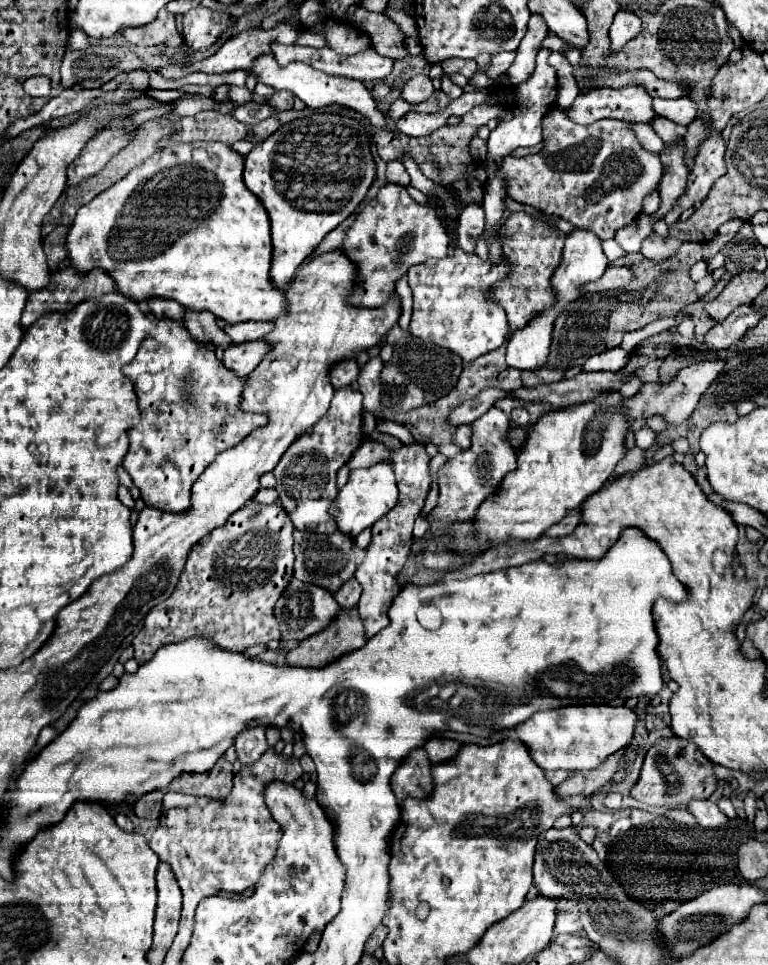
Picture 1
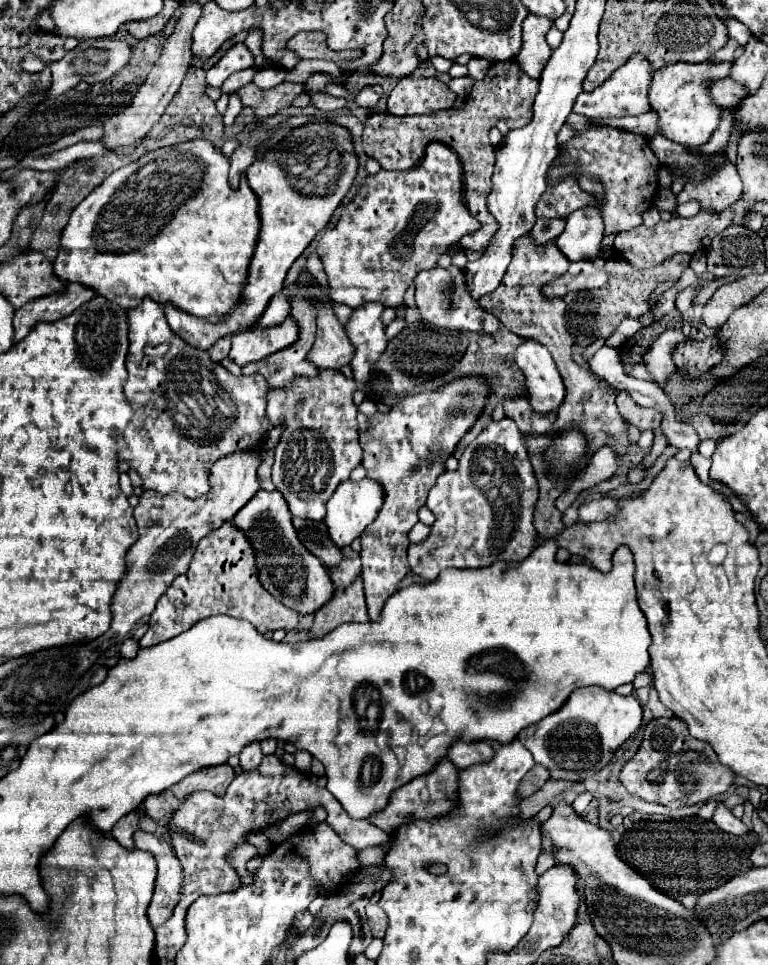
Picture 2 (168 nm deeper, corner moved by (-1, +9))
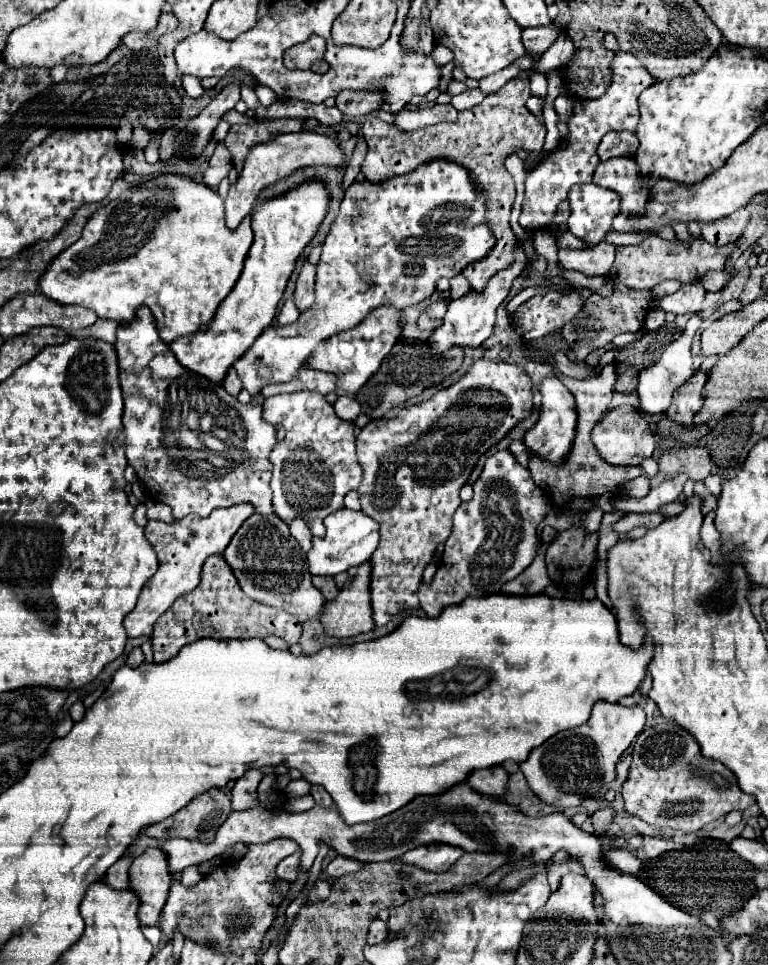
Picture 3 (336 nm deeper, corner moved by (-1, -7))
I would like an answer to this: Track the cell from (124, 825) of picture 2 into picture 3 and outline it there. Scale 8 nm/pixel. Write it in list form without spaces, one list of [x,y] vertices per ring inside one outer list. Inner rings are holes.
[[[131,854],[121,856],[109,870],[107,870],[107,884],[111,884],[117,890],[129,888],[129,866],[133,862]]]

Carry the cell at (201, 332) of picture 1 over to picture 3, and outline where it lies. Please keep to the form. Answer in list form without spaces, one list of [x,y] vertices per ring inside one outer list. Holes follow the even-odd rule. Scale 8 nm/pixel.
[[[229,368],[229,372],[225,374],[225,378],[223,378],[223,384],[221,384],[231,396],[237,396],[239,394],[239,390],[243,388],[241,386],[241,382],[237,380],[237,372],[233,370],[233,368]]]

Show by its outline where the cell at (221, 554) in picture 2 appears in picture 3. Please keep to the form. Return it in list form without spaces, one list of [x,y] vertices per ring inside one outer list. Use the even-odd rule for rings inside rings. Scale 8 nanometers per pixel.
[[[215,554],[205,560],[199,586],[187,596],[175,600],[175,604],[155,622],[151,634],[153,662],[167,662],[183,646],[199,638],[265,638],[269,634],[283,638],[287,644],[297,644],[301,636],[301,624],[299,620],[295,620],[295,616],[283,610],[267,608],[247,598],[245,592],[239,588],[239,582],[231,572],[231,566],[225,562],[221,554]]]

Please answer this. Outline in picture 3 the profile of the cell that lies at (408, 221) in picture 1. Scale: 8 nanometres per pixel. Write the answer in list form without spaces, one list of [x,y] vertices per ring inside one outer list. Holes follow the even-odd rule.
[[[445,160],[421,164],[417,170],[403,176],[393,176],[381,184],[371,184],[369,180],[353,182],[345,192],[341,210],[323,244],[321,260],[317,264],[317,300],[313,308],[303,312],[291,326],[269,326],[263,336],[259,336],[253,346],[239,360],[235,360],[233,368],[237,370],[243,388],[255,396],[267,384],[289,382],[321,340],[357,326],[371,310],[379,306],[395,306],[401,312],[419,304],[435,292],[439,278],[453,278],[461,274],[467,264],[487,256],[495,244],[495,238],[483,220],[483,200],[485,196],[479,194],[471,174],[459,164]]]

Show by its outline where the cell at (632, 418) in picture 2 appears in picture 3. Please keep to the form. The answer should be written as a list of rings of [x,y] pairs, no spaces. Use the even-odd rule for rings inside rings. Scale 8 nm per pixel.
[[[615,408],[611,410],[595,428],[593,428],[593,444],[597,446],[597,452],[609,462],[609,464],[641,464],[641,458],[647,458],[653,454],[655,448],[651,448],[651,430],[649,422],[643,418],[637,410],[625,410]]]

